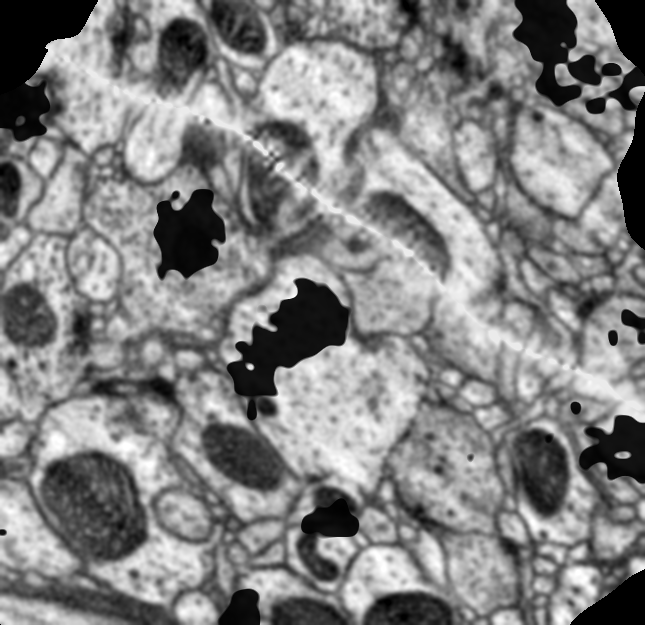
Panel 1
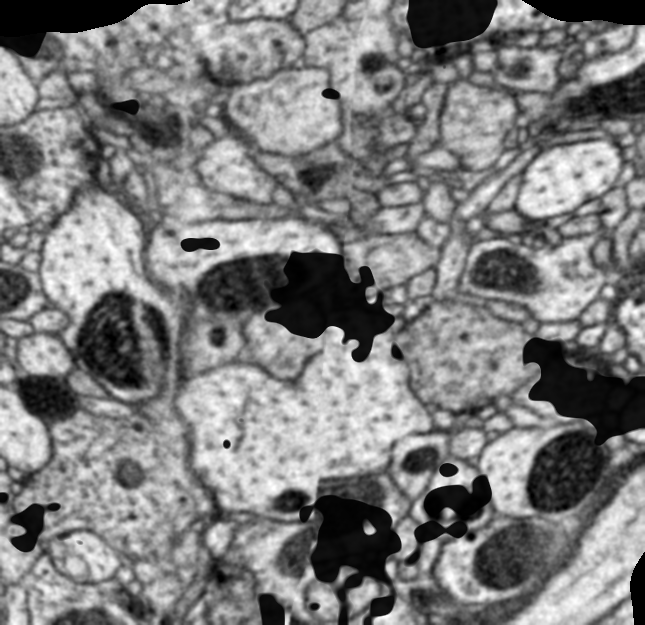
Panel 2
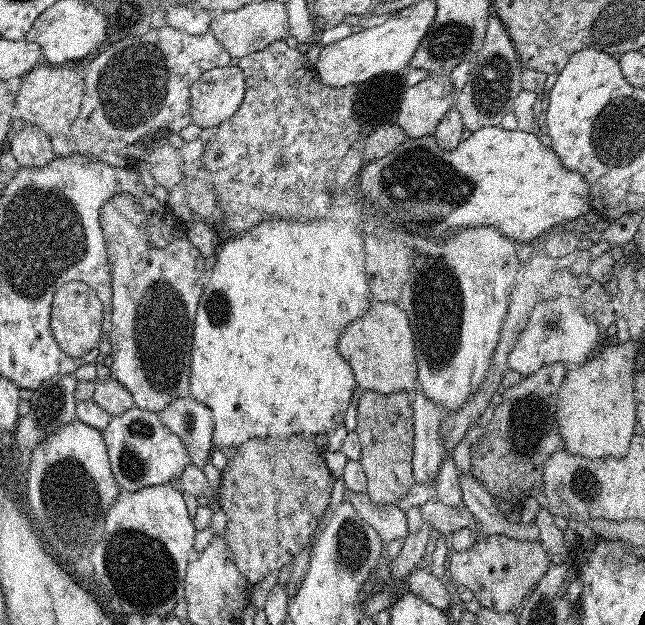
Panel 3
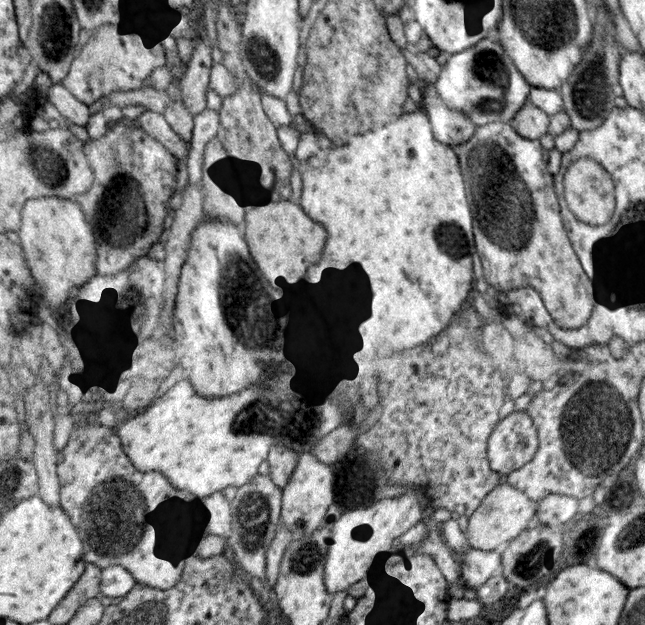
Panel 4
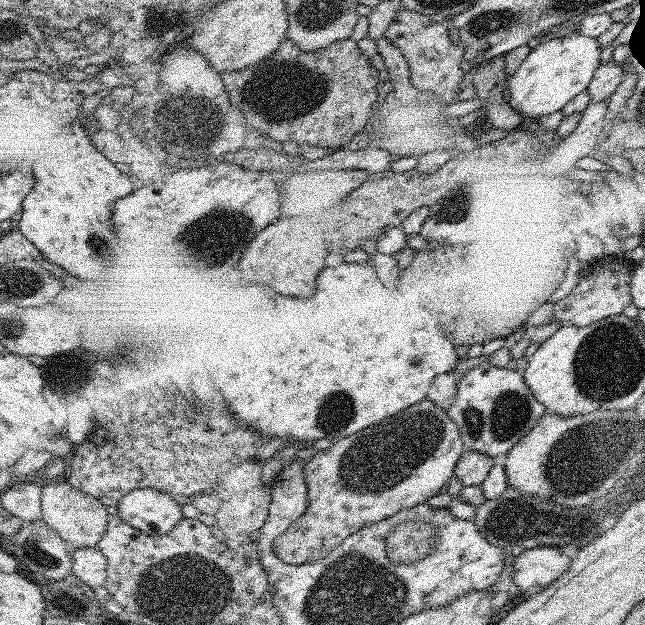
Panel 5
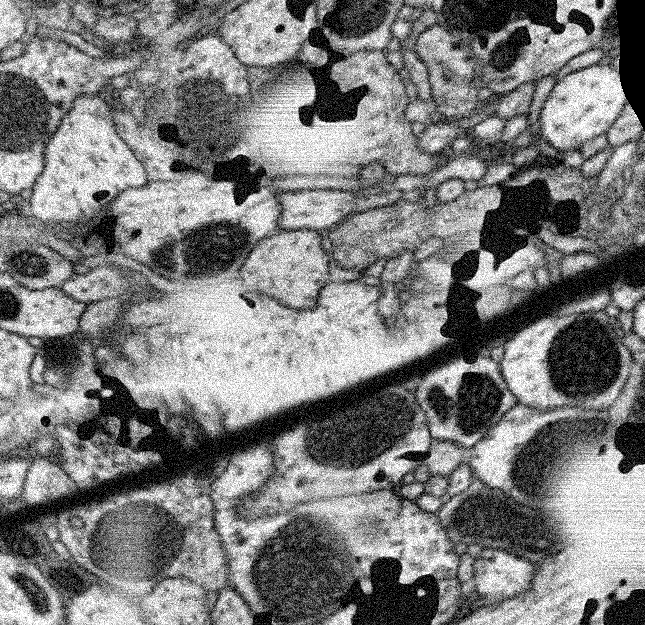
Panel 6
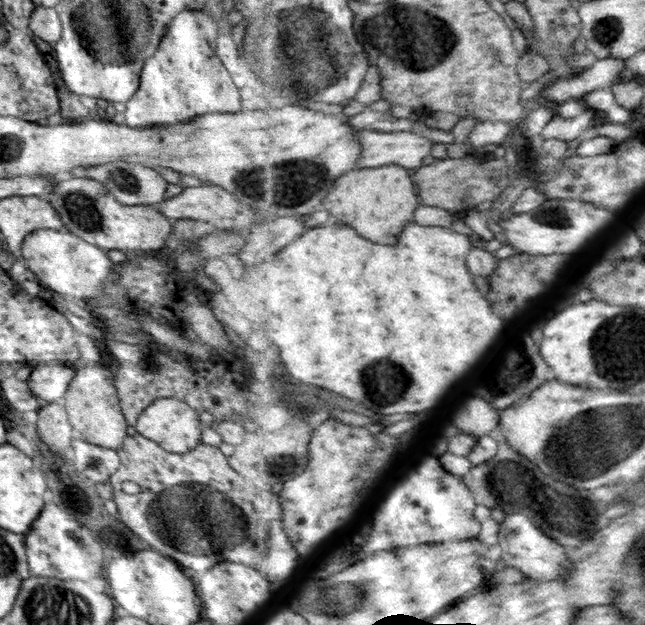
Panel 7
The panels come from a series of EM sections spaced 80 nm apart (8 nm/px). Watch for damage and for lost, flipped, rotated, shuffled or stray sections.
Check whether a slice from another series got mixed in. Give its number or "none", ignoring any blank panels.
none

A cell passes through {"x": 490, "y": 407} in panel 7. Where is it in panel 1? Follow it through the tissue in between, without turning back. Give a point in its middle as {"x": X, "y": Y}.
{"x": 255, "y": 539}

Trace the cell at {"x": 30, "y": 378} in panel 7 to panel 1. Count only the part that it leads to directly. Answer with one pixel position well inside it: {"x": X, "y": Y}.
{"x": 44, "y": 156}

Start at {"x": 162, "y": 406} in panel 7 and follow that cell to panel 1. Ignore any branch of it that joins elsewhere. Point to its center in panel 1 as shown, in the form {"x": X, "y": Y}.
{"x": 95, "y": 267}

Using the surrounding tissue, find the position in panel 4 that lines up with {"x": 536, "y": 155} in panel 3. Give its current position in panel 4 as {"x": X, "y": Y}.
{"x": 191, "y": 472}

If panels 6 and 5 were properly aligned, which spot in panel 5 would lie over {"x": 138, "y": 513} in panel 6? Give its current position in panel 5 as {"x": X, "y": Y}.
{"x": 183, "y": 563}

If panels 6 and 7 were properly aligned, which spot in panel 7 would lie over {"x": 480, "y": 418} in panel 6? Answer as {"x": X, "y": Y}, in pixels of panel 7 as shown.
{"x": 511, "y": 388}

